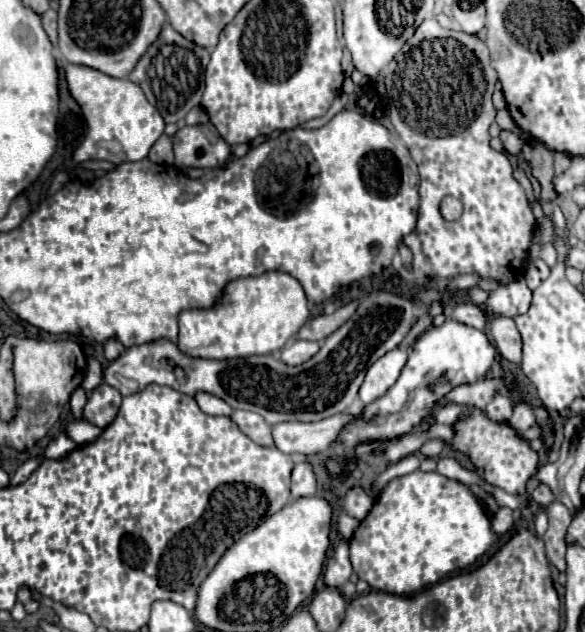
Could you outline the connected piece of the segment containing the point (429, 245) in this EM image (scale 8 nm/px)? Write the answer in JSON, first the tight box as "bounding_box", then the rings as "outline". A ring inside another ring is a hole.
{"bounding_box":[385,20,537,284],"outline":[[[425,20],[417,30],[415,34],[405,42],[405,46],[401,48],[401,52],[397,52],[395,60],[385,68],[385,86],[387,86],[387,96],[389,96],[389,110],[391,110],[391,122],[399,134],[399,138],[403,140],[403,144],[409,148],[411,152],[411,158],[413,162],[417,164],[419,168],[419,174],[421,174],[421,184],[419,184],[419,196],[421,196],[421,204],[419,204],[419,220],[417,220],[417,226],[411,234],[403,236],[403,244],[413,252],[413,268],[411,268],[411,274],[415,280],[437,280],[437,278],[453,278],[457,274],[475,274],[479,278],[487,278],[487,280],[495,280],[499,284],[509,284],[513,280],[519,278],[519,268],[521,272],[525,272],[527,268],[527,258],[529,258],[529,248],[533,244],[533,236],[535,236],[535,228],[537,228],[537,220],[533,216],[533,210],[529,206],[529,200],[525,196],[525,190],[521,188],[521,184],[515,180],[513,176],[513,164],[509,160],[507,154],[503,152],[497,152],[491,148],[489,140],[489,126],[495,122],[495,106],[493,106],[493,90],[495,90],[495,84],[497,84],[497,72],[491,68],[491,62],[489,62],[489,50],[485,46],[485,42],[477,36],[471,36],[471,34],[465,34],[465,32],[455,32],[455,30],[445,30],[439,26],[437,20]],[[445,196],[455,196],[463,202],[463,216],[459,220],[453,220],[453,222],[447,222],[443,216],[441,216],[441,210],[439,210],[439,204],[441,204],[441,198]]]}

